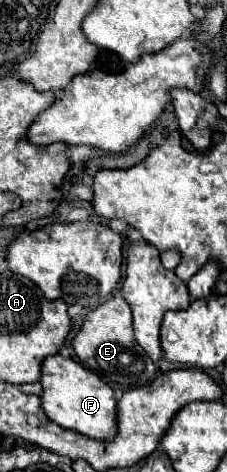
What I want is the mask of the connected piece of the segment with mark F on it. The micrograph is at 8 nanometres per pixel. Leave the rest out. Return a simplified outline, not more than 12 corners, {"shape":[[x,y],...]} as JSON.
{"shape":[[42,363],[50,421],[96,441],[114,439],[116,397],[94,371]]}

